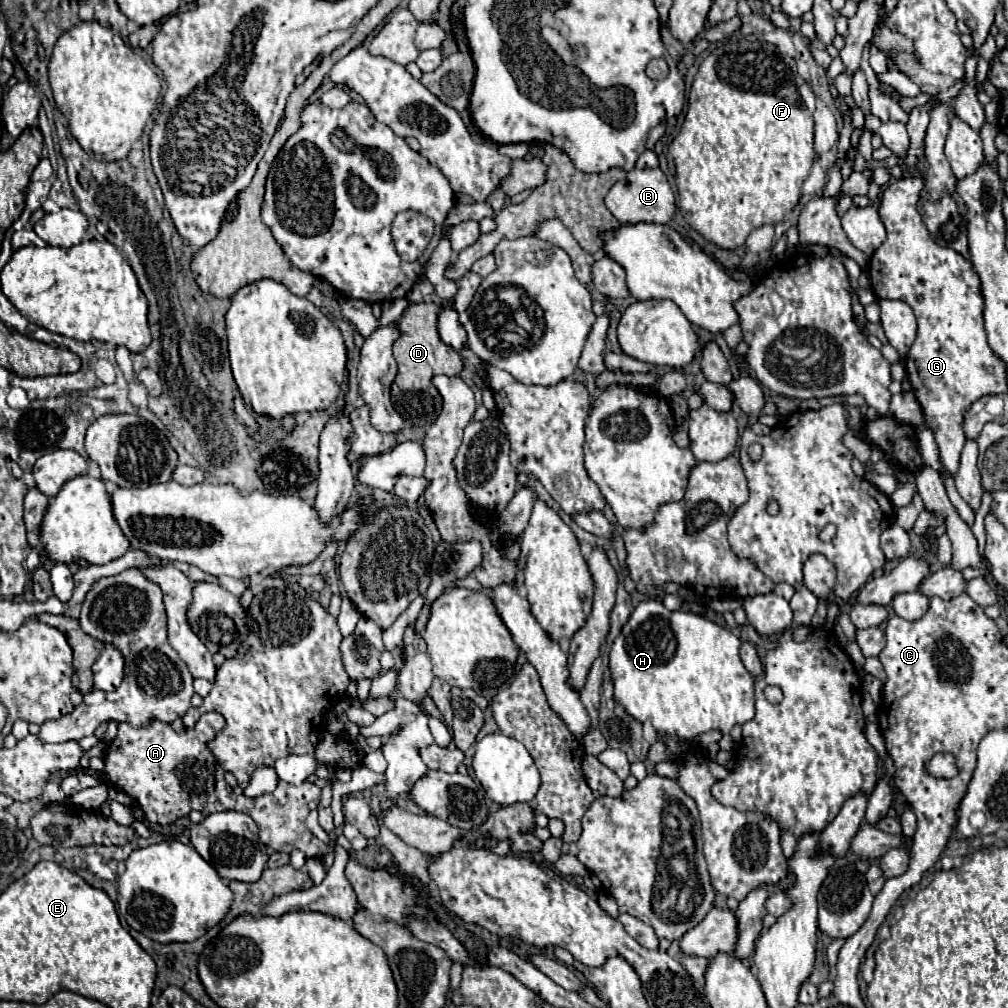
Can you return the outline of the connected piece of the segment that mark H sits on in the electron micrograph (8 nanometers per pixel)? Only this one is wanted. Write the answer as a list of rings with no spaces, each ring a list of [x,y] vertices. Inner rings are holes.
[[[659,599],[643,601],[611,645],[609,667],[615,681],[615,699],[619,699],[627,713],[635,715],[641,723],[651,721],[659,733],[675,735],[681,741],[691,741],[711,729],[729,733],[735,723],[745,723],[755,715],[753,677],[741,663],[739,645],[741,641],[733,631],[701,615],[669,611]]]

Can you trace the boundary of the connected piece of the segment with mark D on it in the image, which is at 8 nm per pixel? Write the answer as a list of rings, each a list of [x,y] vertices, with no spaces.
[[[423,301],[423,303],[409,305],[403,311],[401,319],[395,323],[401,335],[393,343],[393,355],[397,361],[397,377],[391,385],[391,403],[395,411],[415,427],[429,425],[435,421],[435,415],[439,415],[441,399],[439,399],[439,393],[433,389],[431,375],[439,375],[439,373],[459,375],[459,371],[463,369],[461,355],[439,339],[437,315],[439,315],[439,305],[433,301]]]

